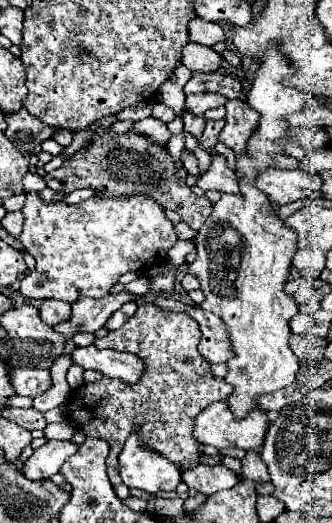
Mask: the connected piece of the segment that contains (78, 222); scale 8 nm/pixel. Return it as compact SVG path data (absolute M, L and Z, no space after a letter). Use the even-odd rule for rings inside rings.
M26 192L26 206L22 208L24 228L18 242L36 258L36 268L32 274L22 278L20 292L32 300L56 298L64 302L78 302L80 298L106 298L110 288L118 284L120 276L126 272L142 272L150 266L160 266L166 252L176 244L178 236L174 224L166 218L164 208L148 196L92 196L80 204L54 202L46 204L38 192Z

